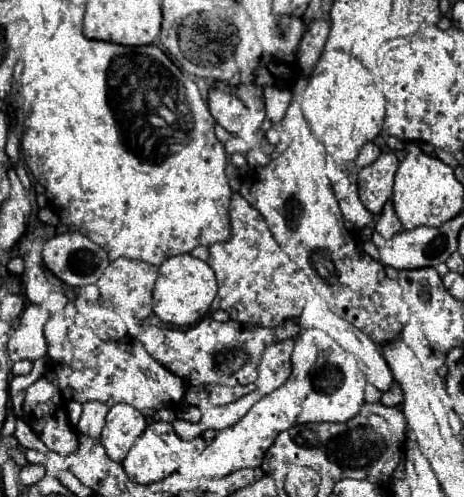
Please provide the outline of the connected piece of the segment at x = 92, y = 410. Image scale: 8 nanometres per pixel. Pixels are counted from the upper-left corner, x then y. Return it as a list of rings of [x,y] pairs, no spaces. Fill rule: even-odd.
[[[87,401],[83,403],[83,415],[81,421],[77,425],[77,429],[81,433],[87,433],[91,437],[99,437],[103,425],[105,425],[105,415],[107,415],[107,405],[103,405],[101,401]]]

